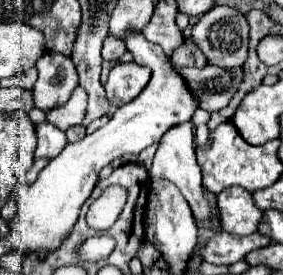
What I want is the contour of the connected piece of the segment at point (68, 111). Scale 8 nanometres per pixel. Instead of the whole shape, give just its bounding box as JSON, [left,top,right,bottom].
[50,86,88,122]

